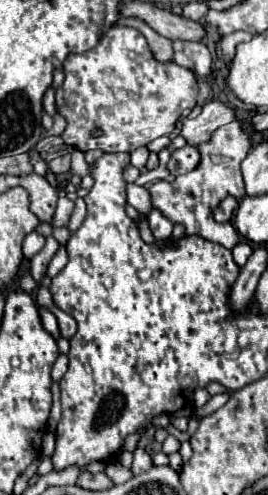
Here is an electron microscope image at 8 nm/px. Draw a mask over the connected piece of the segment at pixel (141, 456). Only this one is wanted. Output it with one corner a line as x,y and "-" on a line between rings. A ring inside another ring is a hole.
137,447
135,453
133,453
133,465
131,465
131,471
133,475
139,475
139,473
145,473
153,467
153,459
149,455
149,451
145,447

